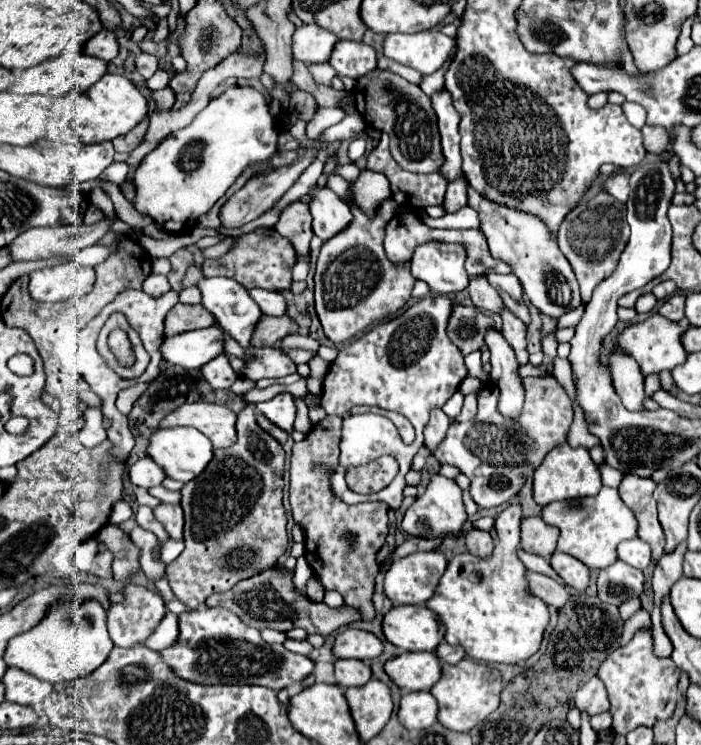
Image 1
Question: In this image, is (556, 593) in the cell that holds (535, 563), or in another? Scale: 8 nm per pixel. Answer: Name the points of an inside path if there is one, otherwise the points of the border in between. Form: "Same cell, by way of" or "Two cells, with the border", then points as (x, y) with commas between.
Two cells, with the border (526, 570), (535, 571), (536, 573), (543, 573), (544, 575), (549, 575), (549, 577), (555, 579), (558, 583), (561, 583), (561, 585), (566, 587)

